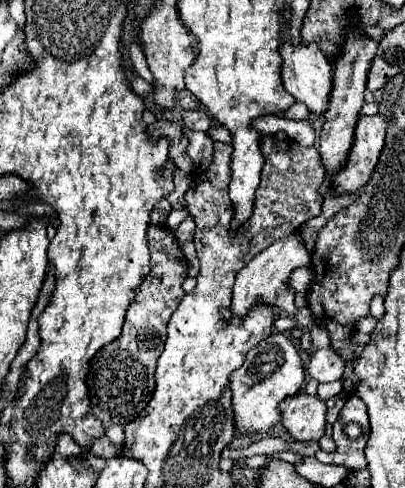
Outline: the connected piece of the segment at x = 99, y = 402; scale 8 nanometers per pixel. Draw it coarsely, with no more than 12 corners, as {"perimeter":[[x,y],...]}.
{"perimeter":[[148,229],[152,271],[122,335],[90,361],[92,411],[138,417],[188,275],[174,233]]}

